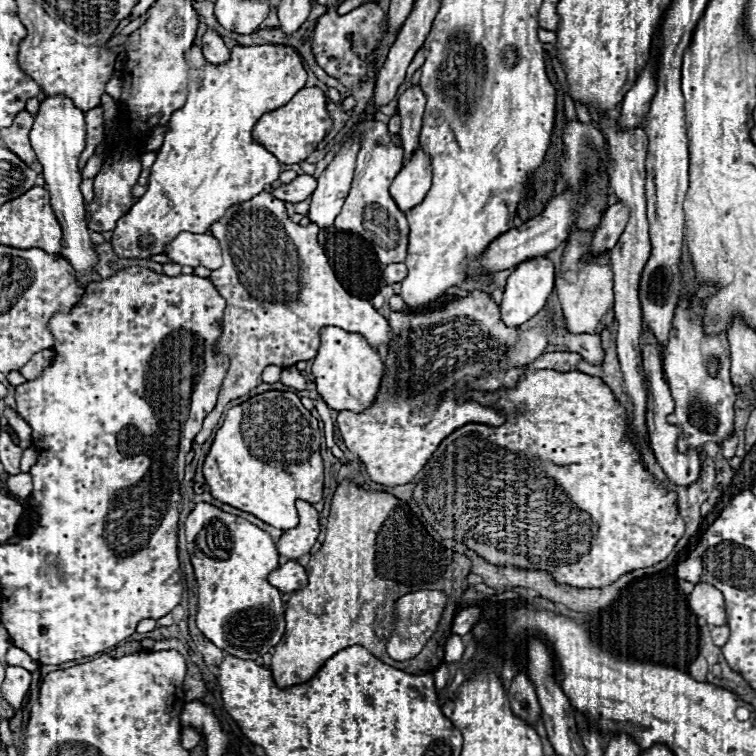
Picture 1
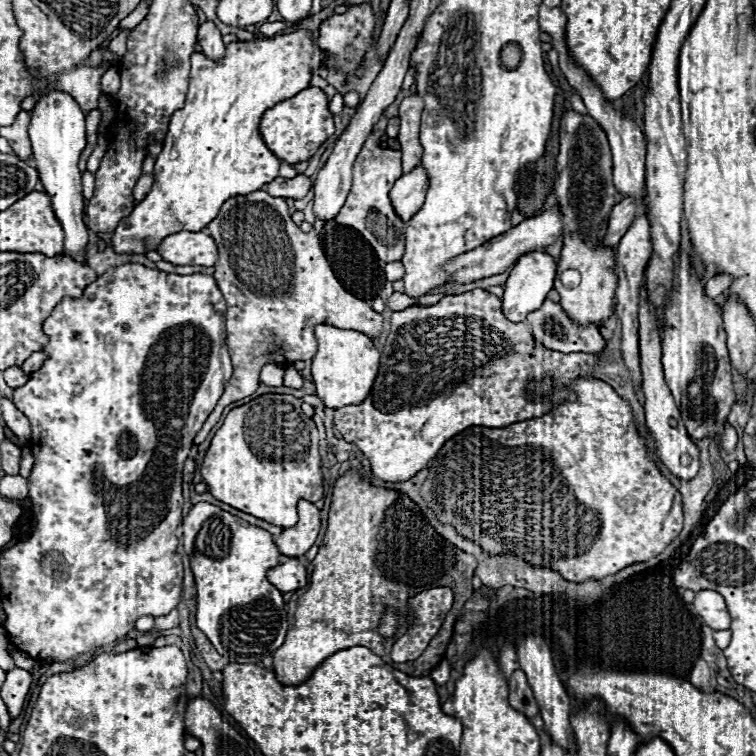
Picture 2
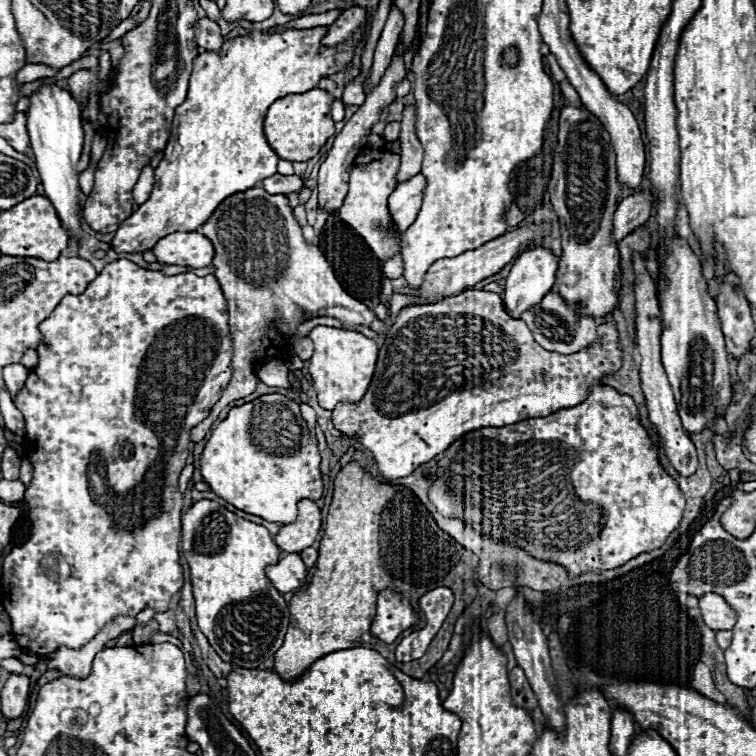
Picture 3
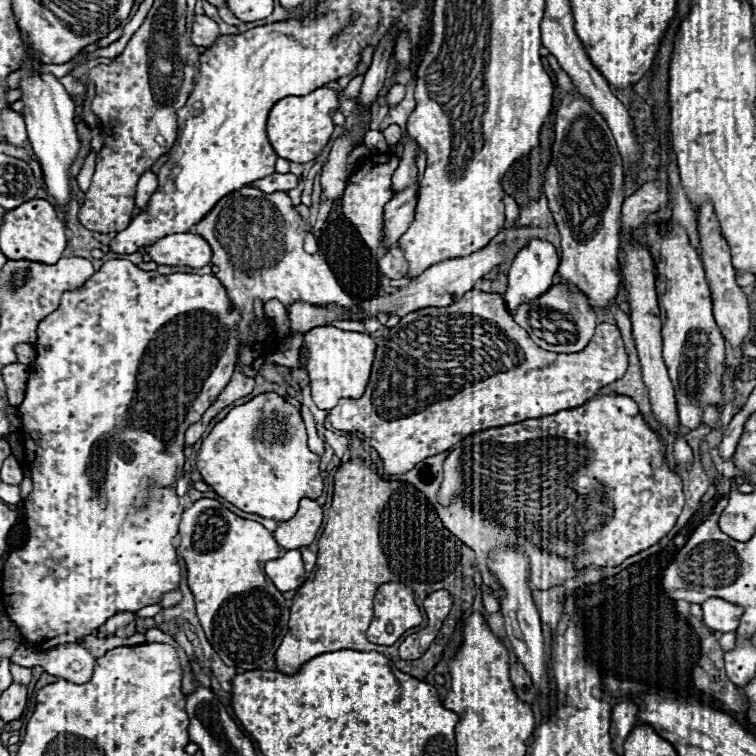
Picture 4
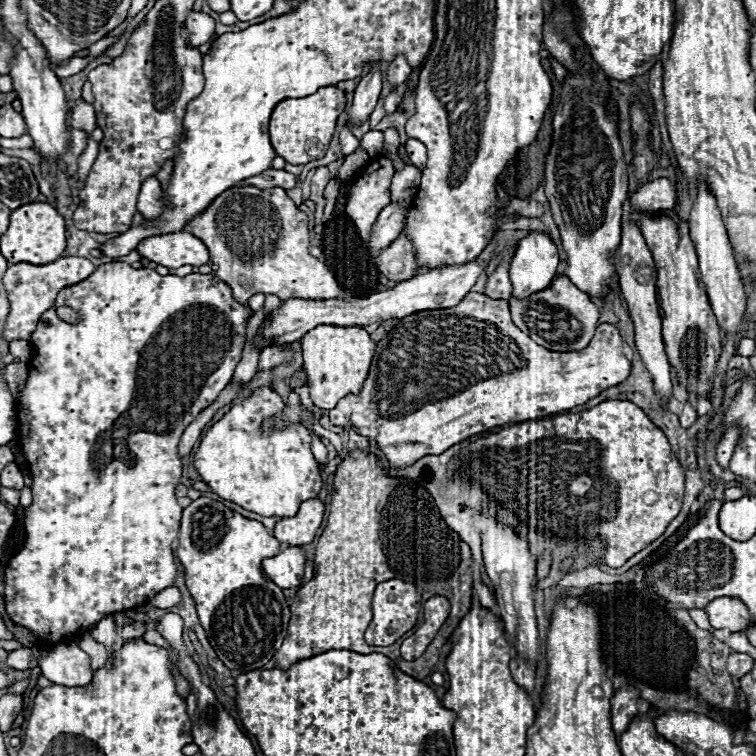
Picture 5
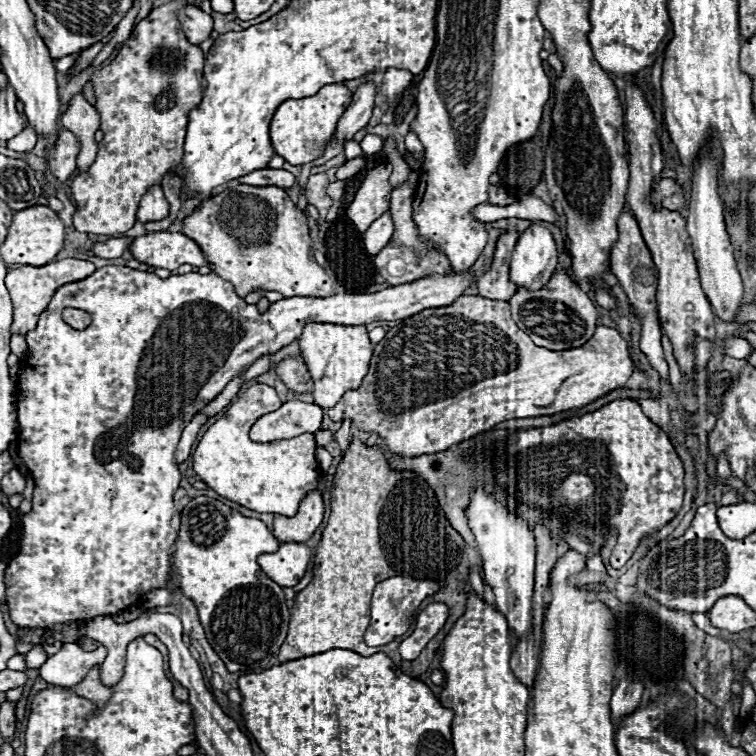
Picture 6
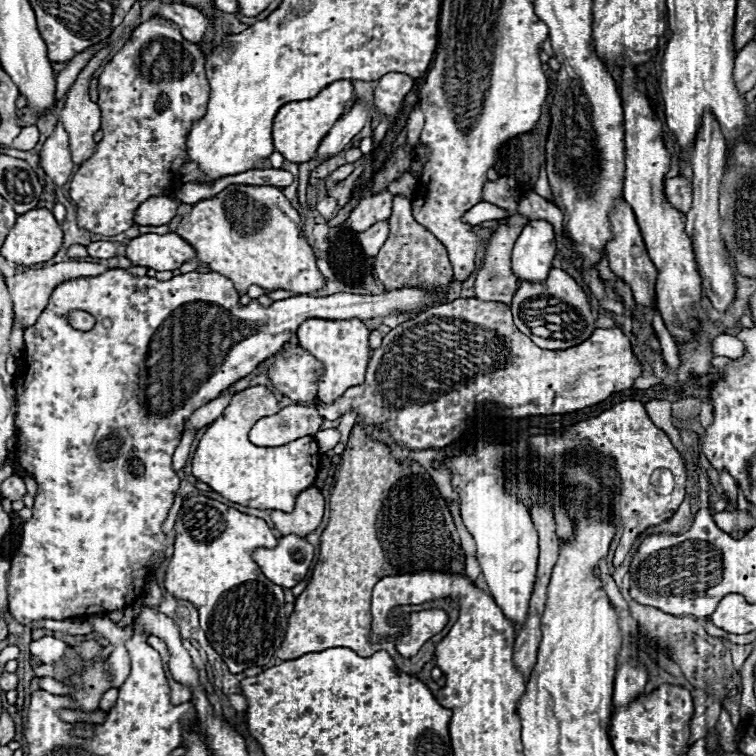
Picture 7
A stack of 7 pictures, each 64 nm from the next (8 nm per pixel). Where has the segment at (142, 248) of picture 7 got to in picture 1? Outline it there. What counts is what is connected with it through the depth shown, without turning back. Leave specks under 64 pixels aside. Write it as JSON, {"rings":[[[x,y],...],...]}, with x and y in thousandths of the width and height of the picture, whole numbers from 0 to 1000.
{"rings":[[[238,307],[228,320],[222,320],[217,336],[238,352],[270,352],[286,357],[294,352],[294,331],[283,312]]]}

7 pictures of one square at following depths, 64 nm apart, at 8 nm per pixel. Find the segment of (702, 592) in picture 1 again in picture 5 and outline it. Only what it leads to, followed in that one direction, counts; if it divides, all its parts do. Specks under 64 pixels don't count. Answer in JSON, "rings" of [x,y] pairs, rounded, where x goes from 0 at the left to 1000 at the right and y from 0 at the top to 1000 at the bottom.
{"rings":[[[947,791],[931,807],[939,817],[939,825],[950,833],[963,831],[966,836],[984,836],[989,828],[995,828],[989,804],[974,791]]]}

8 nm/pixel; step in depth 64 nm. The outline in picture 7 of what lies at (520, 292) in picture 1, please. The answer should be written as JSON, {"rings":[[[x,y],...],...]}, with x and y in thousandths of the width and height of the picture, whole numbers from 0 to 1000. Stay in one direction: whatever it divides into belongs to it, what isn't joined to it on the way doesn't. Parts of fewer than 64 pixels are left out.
{"rings":[[[701,291],[685,312],[677,333],[677,354],[685,370],[717,373],[735,339],[733,304],[722,291]]]}

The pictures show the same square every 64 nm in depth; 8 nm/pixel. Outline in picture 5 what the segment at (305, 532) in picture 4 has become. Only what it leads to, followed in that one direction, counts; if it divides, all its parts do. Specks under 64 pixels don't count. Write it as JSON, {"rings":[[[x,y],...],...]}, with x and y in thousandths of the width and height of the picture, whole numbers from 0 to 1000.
{"rings":[[[423,659],[402,661],[394,680],[389,685],[370,685],[362,696],[362,709],[368,717],[381,722],[399,722],[415,714],[418,701],[426,693],[429,667]]]}

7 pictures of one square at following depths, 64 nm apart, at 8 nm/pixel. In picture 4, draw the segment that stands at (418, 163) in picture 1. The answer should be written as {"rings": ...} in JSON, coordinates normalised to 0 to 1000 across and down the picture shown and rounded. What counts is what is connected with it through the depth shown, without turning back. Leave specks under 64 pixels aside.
{"rings":[[[553,241],[526,257],[508,272],[508,296],[505,296],[505,325],[521,325],[542,299],[553,267]]]}

